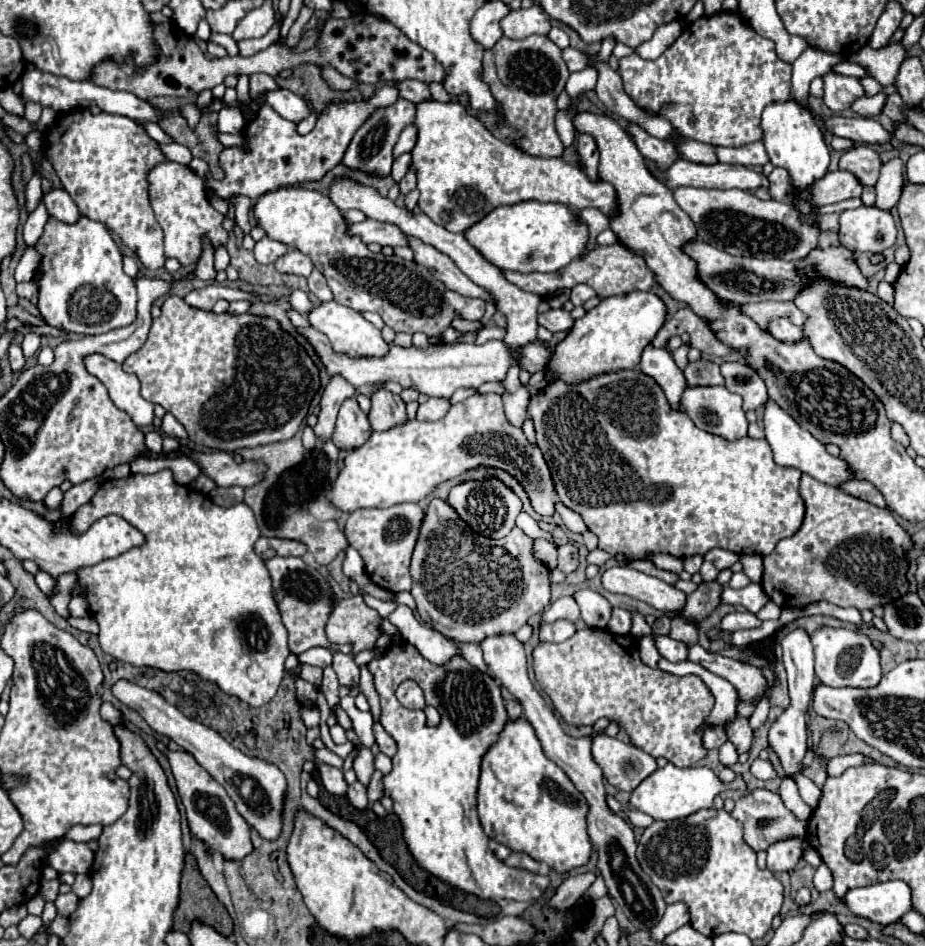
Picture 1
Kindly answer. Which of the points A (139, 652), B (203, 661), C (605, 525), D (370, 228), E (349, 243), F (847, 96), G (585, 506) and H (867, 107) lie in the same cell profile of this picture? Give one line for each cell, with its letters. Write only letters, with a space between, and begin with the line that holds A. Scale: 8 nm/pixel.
A B
C G
D
E
F
H

